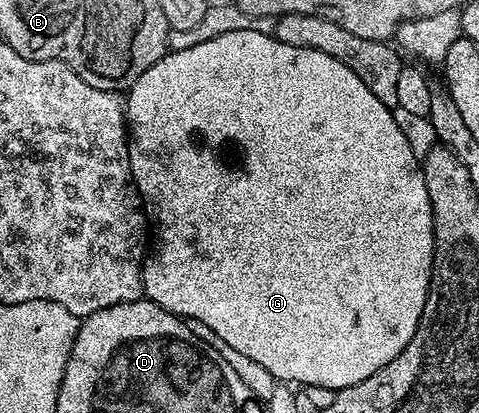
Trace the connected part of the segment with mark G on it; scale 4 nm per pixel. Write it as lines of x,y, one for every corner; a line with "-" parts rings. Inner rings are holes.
253,30
226,32
222,36
214,36
214,40
202,40
202,44
194,44
194,48
171,51
165,54
162,60
158,60
158,64
146,68
146,72
142,72
142,76
138,76
136,83
127,91
126,125
130,135
128,140
130,172
140,193
140,199
144,201
144,213
148,216
150,230
154,235
154,241
151,243
150,253
145,257
144,271
142,272
144,297
149,302
158,304
166,312
177,314
182,319
191,320
193,323
200,322
201,327
210,328
218,337
226,340
226,344
230,344
230,348
234,348
234,352
242,352
246,356
250,356
250,360
258,360
258,364
262,364
262,368
266,368
266,372
273,374
281,383
300,382
301,387
321,386
335,391
345,390
348,386
366,380
366,376
374,376
374,372
378,372
383,366
390,364
390,360
394,360
400,355
402,348
406,348
406,344
410,344
410,340
418,328
422,308
426,304
428,285
432,279
432,257
436,251
430,196
426,192
426,180
424,179
421,159
414,156
413,150
410,149
410,143
406,141
406,136
402,136
402,128
398,128
392,110
386,104
382,104
382,100
378,100
378,96
374,96
374,92
370,92
370,88
366,88
366,84
362,84
362,80
358,80
358,76
354,76
354,72
350,72
350,68
346,68
346,64
334,60
334,56
326,56
326,52
318,52
310,48
294,48
290,44
282,44
271,34
263,34

